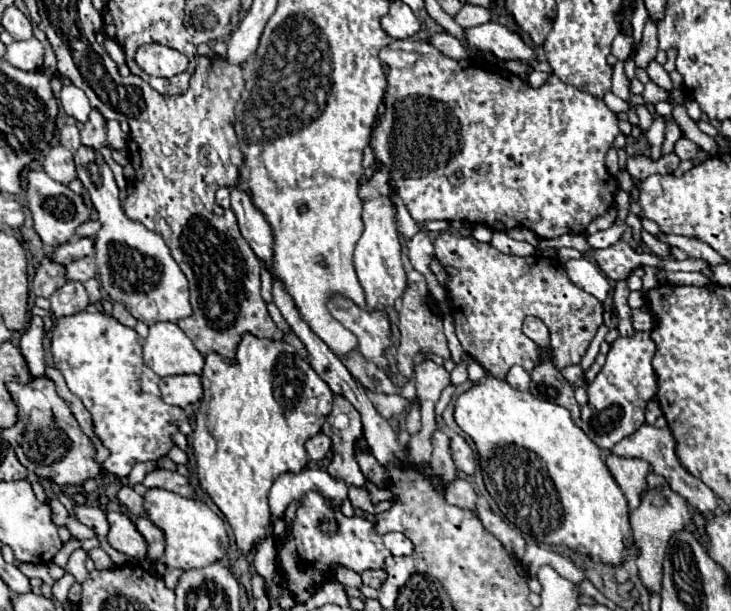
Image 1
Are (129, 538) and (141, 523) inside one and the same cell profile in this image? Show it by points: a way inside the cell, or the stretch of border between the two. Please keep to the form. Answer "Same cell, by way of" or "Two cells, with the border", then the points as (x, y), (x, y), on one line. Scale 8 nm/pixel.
Two cells, with the border (135, 521), (136, 528), (138, 529), (138, 532), (144, 537), (147, 546), (147, 554), (145, 555), (145, 558), (136, 562)

